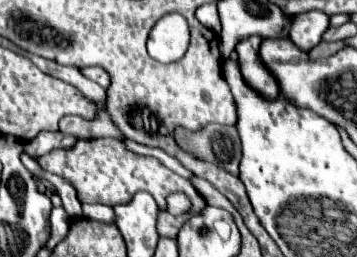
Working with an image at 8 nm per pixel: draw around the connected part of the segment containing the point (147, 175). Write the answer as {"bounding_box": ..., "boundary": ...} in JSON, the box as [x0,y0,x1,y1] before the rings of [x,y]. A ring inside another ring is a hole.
{"bounding_box":[38,138,206,236],"boundary":[[[96,138],[96,140],[78,140],[78,144],[74,146],[74,150],[54,150],[42,158],[38,158],[40,166],[52,174],[58,174],[66,180],[70,180],[76,190],[78,190],[78,198],[84,204],[108,204],[108,206],[118,206],[118,204],[128,204],[136,192],[144,190],[148,194],[154,196],[160,212],[158,212],[158,234],[160,236],[176,236],[178,230],[182,228],[182,224],[204,210],[206,202],[200,198],[200,194],[192,188],[192,184],[174,174],[172,170],[168,170],[164,164],[160,164],[156,158],[148,158],[148,156],[138,156],[128,152],[120,140],[114,138]],[[172,192],[184,192],[190,198],[190,210],[186,214],[180,216],[172,216],[166,208],[166,198]]]}

